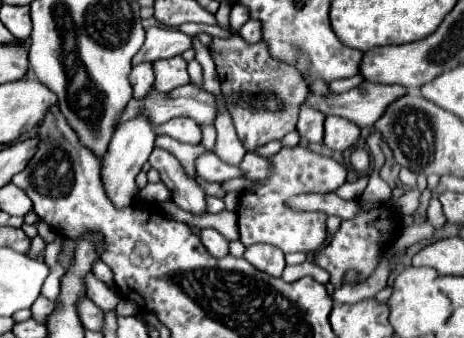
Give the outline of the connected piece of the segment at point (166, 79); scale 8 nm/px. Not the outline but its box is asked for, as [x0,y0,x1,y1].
[153,56,189,92]

